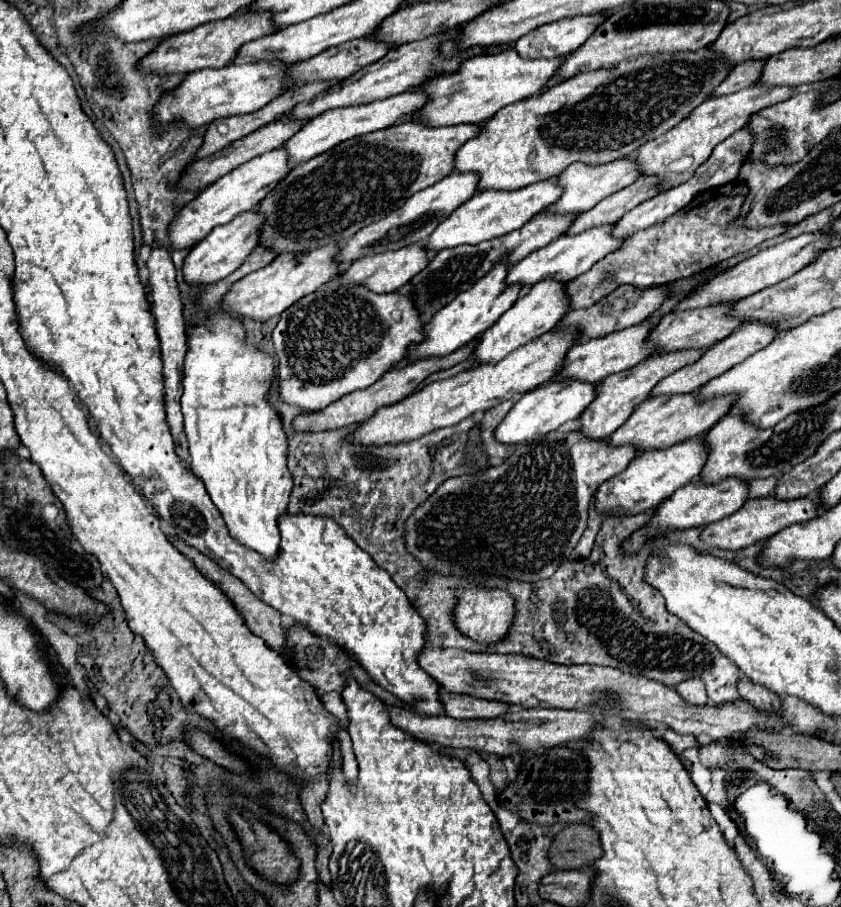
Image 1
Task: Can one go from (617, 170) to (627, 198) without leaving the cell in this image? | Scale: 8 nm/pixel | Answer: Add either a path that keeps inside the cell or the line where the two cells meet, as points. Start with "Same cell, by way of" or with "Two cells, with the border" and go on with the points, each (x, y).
Two cells, with the border (575, 216), (584, 213), (584, 211), (589, 211), (602, 199), (608, 197), (608, 195), (617, 193), (628, 187), (628, 185), (632, 185), (639, 177)

